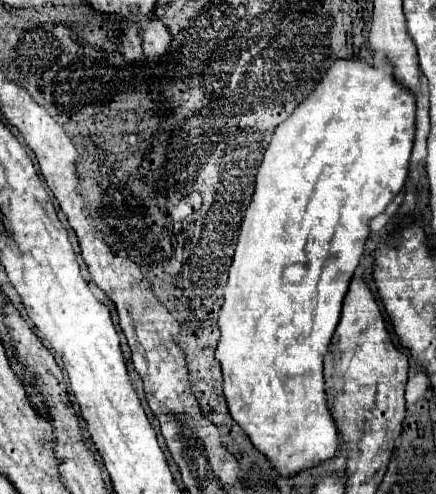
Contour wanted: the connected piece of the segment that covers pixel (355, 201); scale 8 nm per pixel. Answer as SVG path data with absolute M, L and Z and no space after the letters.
M340 59L334 61L328 73L322 77L322 81L316 85L316 89L294 109L294 113L278 125L278 129L272 135L272 141L264 153L264 159L258 167L256 173L256 183L254 183L254 195L252 201L246 209L246 215L242 219L234 259L228 271L228 283L224 287L224 303L220 309L218 317L218 329L220 329L220 341L216 347L216 359L222 365L222 375L224 375L224 397L228 403L228 411L232 419L242 427L242 431L250 437L252 445L264 453L272 465L286 477L292 477L300 471L312 469L326 459L332 459L336 455L336 449L340 445L338 429L332 421L330 411L326 409L326 393L324 393L324 369L322 369L322 359L328 351L330 339L334 335L334 329L340 321L340 311L342 311L342 301L348 293L350 279L360 263L362 251L364 251L364 241L370 235L370 221L380 215L386 205L402 191L404 181L408 177L408 163L410 163L410 153L414 145L414 133L416 133L416 97L410 89L404 89L392 73L392 63L384 61L382 65L374 67L364 61L348 61Z

